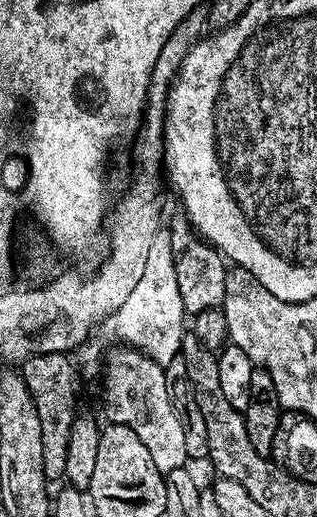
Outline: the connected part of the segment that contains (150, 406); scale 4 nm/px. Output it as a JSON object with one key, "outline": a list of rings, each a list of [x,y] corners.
{"outline":[[[114,348],[118,349],[112,350],[106,361],[104,357],[105,369],[101,378],[102,405],[106,408],[105,420],[132,427],[132,431],[140,435],[140,443],[148,447],[152,463],[156,463],[156,467],[164,475],[185,466],[188,458],[184,451],[184,427],[180,427],[180,419],[176,419],[176,411],[172,407],[165,368],[157,365],[152,358],[138,349]]]}

